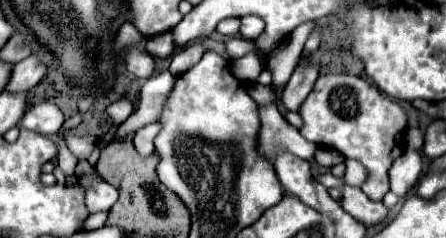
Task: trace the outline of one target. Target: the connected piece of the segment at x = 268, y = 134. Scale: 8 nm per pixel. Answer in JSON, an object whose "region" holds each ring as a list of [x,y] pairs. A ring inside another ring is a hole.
{"region":[[[270,105],[270,109],[260,109],[260,153],[266,157],[274,157],[278,149],[286,149],[288,153],[294,153],[306,161],[312,161],[316,155],[316,145],[306,141],[296,127],[292,127],[282,115],[276,105]]]}

